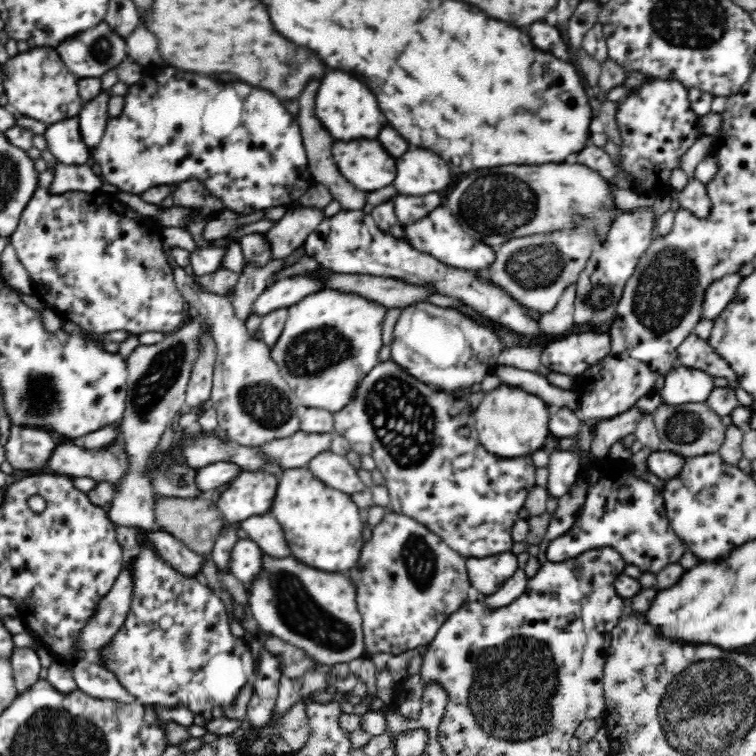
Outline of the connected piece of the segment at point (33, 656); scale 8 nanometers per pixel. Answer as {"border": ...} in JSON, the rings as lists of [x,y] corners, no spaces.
{"border":[[[15,648],[11,662],[19,694],[39,682],[42,666],[36,651],[30,648]]]}

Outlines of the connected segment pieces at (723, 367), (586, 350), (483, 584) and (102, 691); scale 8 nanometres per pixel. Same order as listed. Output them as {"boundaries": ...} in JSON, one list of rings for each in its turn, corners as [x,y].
{"boundaries":[[[[696,333],[690,334],[677,348],[680,362],[711,374],[714,378],[728,378],[735,385],[738,375],[734,369],[720,356],[707,340],[701,339]]],[[[595,329],[584,333],[572,331],[549,342],[543,350],[541,364],[552,372],[579,378],[584,370],[600,362],[608,352],[608,334]]],[[[508,551],[482,558],[467,557],[466,566],[471,586],[485,595],[492,594],[516,572],[516,555]]],[[[91,655],[70,665],[77,689],[90,697],[114,700],[124,704],[138,704],[138,699],[126,691],[115,674],[100,667]]]]}

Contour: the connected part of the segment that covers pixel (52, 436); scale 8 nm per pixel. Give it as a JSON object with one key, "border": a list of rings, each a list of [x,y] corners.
{"border":[[[14,425],[11,426],[10,436],[5,444],[5,457],[11,466],[18,470],[28,470],[32,474],[47,471],[48,459],[58,445],[73,442],[76,438],[59,436],[53,430],[41,426]]]}

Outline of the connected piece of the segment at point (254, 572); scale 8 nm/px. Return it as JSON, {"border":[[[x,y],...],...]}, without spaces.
{"border":[[[250,537],[234,544],[229,572],[245,584],[252,584],[263,571],[263,550]]]}

